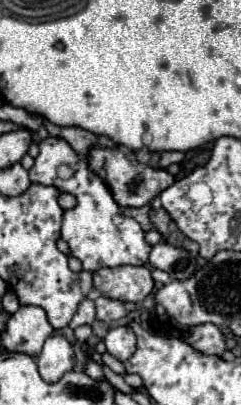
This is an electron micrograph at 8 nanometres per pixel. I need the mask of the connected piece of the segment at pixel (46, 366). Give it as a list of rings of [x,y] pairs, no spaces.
[[[51,335],[45,345],[41,355],[37,357],[39,373],[47,383],[59,381],[67,371],[75,367],[75,353],[71,343],[63,335]]]

